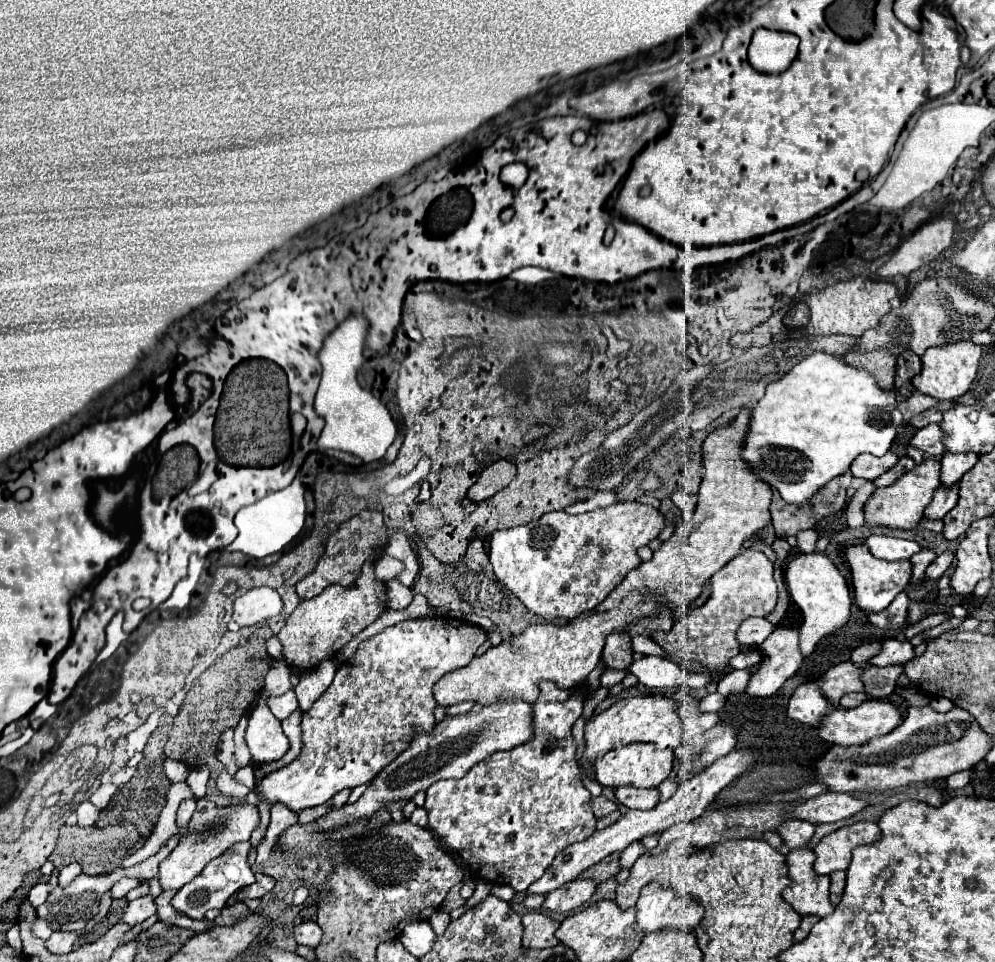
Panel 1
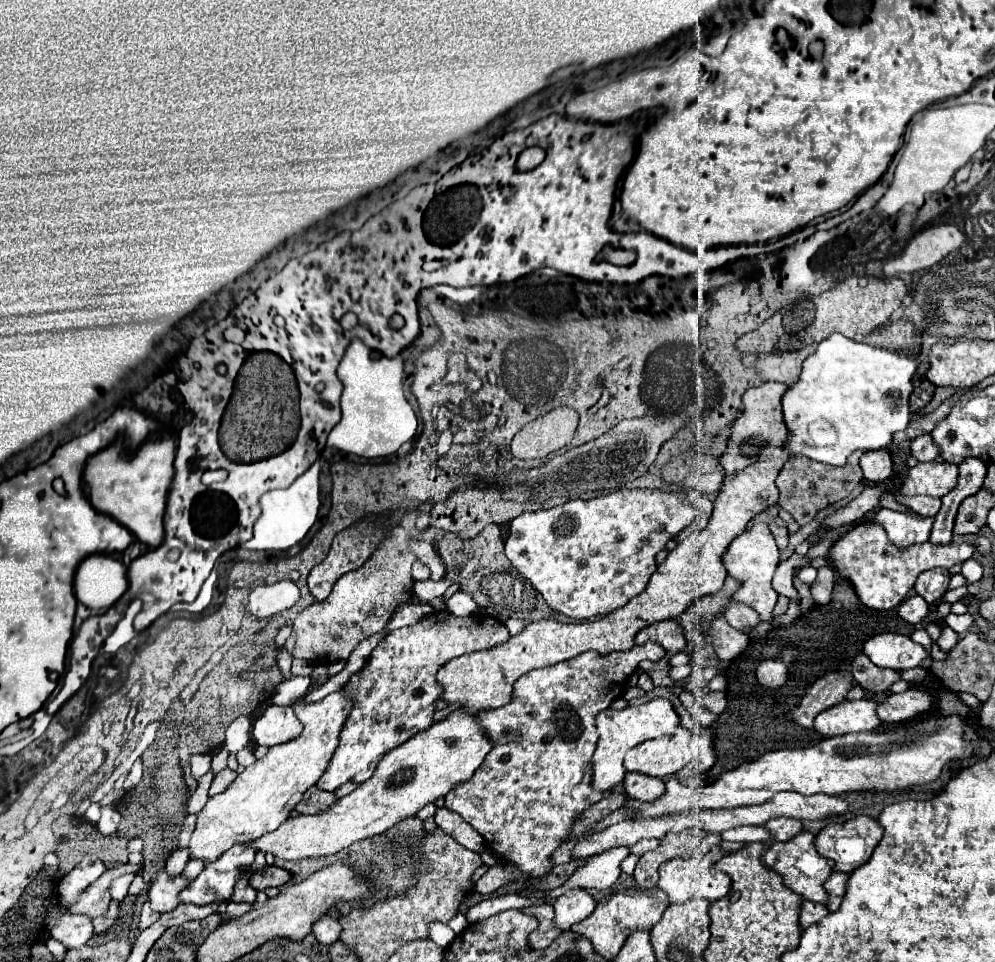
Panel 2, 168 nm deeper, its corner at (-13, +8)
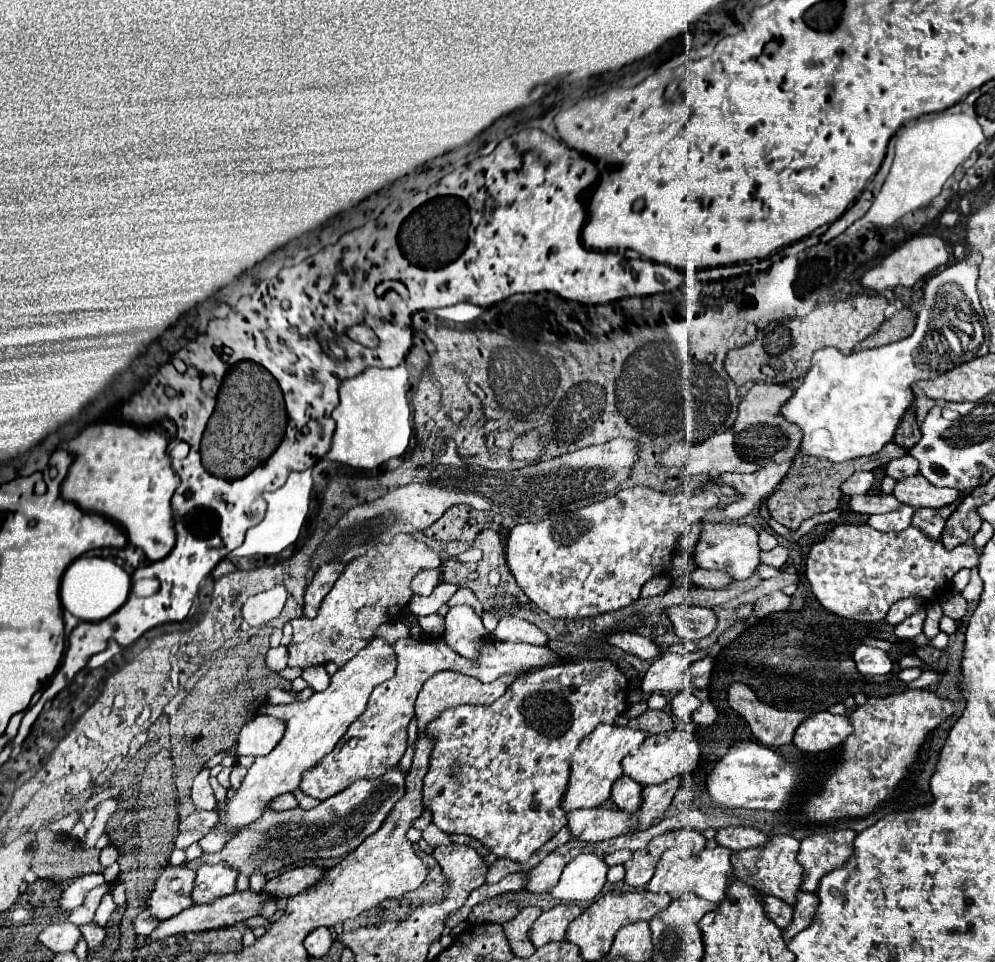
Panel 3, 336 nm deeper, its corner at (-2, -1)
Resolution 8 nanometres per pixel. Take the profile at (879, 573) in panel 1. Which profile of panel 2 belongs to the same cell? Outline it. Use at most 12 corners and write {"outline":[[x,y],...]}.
{"outline":[[861,522],[829,550],[831,568],[867,608],[889,610],[925,570],[975,546],[891,544]]}

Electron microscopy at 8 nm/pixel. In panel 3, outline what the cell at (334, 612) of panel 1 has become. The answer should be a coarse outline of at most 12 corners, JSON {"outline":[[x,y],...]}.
{"outline":[[396,535],[350,561],[314,619],[288,667],[342,667],[440,557]]}

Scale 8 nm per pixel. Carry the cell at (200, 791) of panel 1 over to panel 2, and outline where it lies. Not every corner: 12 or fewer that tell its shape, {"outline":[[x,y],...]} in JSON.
{"outline":[[227,748],[213,754],[211,770],[219,774],[227,768]]}

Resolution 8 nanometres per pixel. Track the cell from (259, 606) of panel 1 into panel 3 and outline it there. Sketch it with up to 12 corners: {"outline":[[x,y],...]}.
{"outline":[[286,587],[252,595],[242,607],[250,627],[276,619],[286,603]]}

